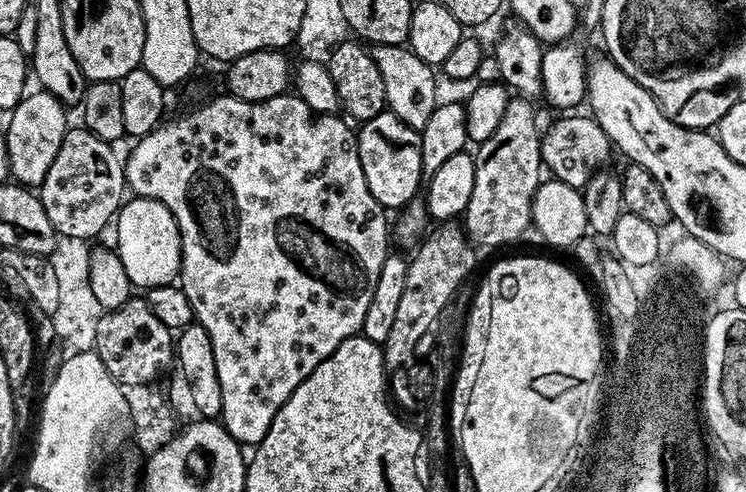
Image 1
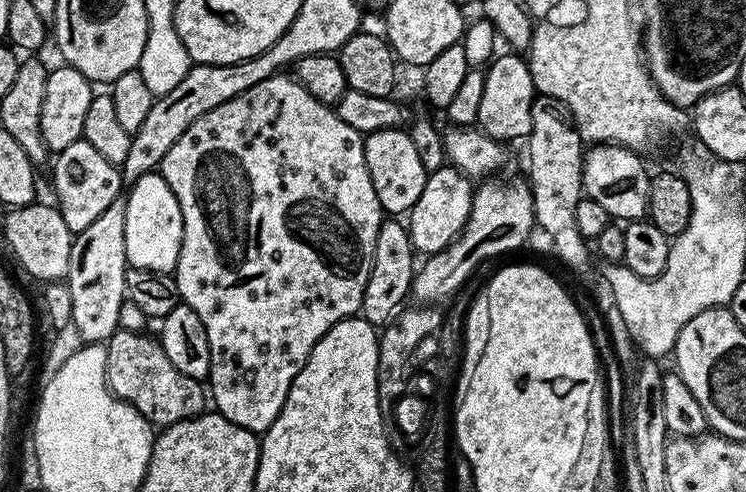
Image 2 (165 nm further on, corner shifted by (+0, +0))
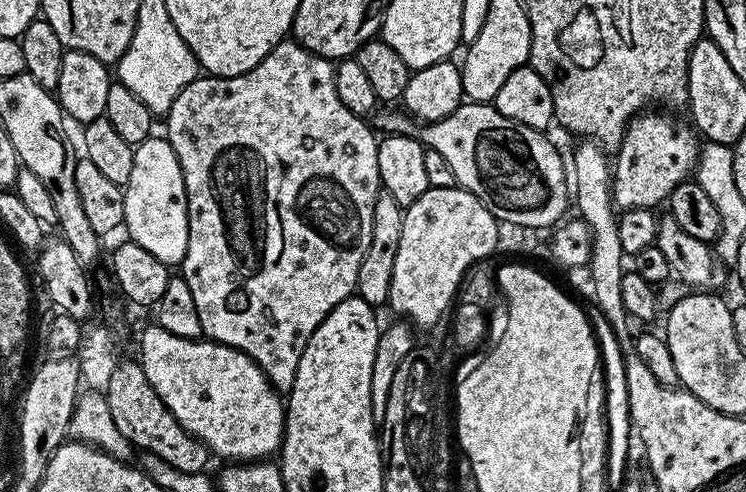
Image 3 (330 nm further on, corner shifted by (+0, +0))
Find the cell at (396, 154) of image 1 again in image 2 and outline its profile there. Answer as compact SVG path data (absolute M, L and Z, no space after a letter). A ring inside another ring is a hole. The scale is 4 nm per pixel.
M400 128L367 133L364 136L364 153L370 182L374 182L374 194L378 194L381 209L388 214L411 213L429 178L418 158L418 150L414 150L411 135Z

